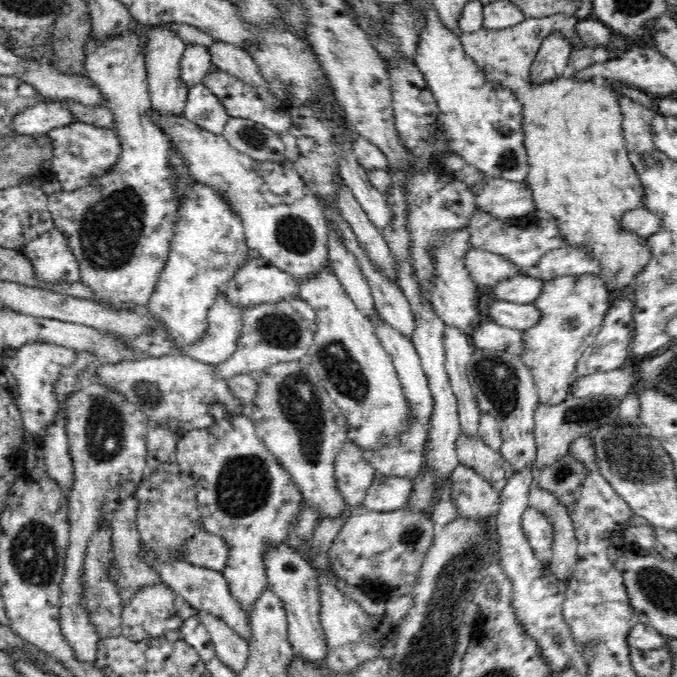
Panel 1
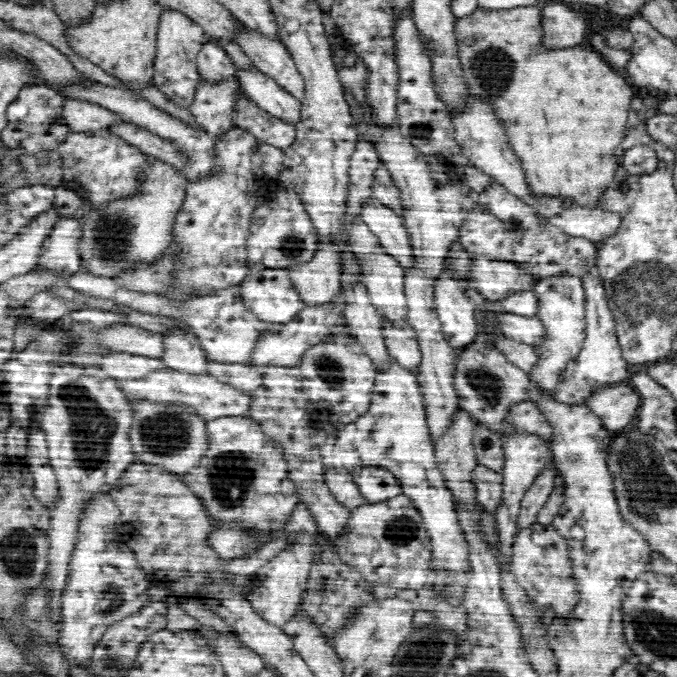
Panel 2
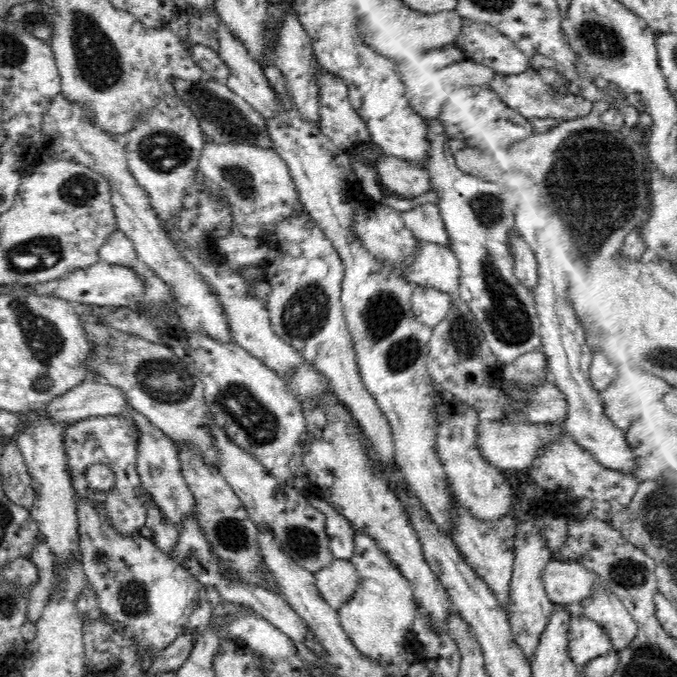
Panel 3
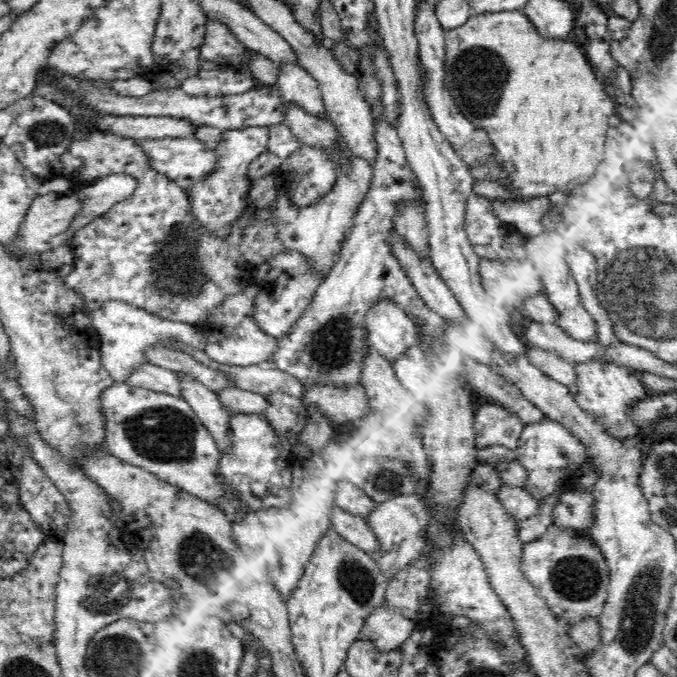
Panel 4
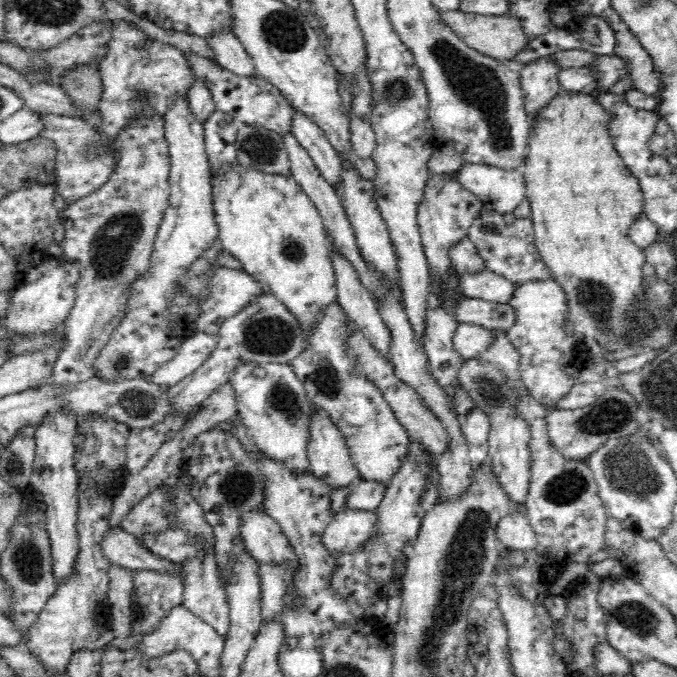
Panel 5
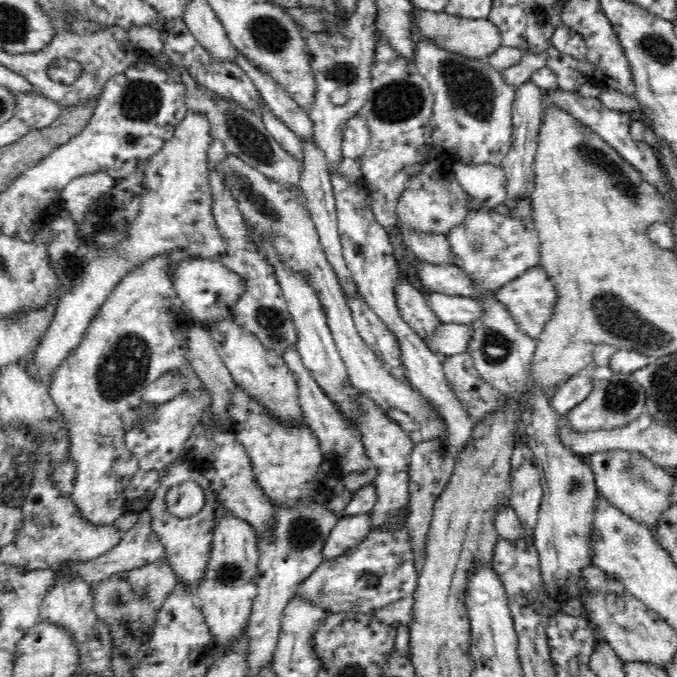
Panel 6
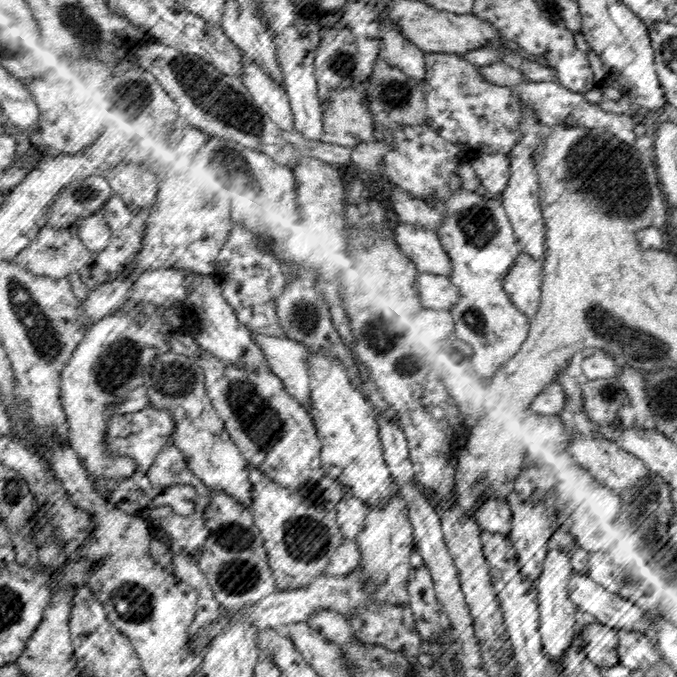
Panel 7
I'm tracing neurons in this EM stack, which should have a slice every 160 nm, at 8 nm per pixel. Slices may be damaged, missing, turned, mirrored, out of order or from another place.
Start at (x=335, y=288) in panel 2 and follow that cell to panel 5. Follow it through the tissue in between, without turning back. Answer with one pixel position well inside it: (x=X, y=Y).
(x=378, y=443)

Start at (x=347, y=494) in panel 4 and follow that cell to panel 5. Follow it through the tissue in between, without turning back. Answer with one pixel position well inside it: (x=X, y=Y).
(x=330, y=460)

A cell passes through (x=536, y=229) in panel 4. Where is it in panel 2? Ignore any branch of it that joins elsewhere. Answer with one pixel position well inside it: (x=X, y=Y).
(x=496, y=201)

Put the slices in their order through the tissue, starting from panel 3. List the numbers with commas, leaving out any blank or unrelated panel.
3, 7, 6, 5, 1, 2, 4

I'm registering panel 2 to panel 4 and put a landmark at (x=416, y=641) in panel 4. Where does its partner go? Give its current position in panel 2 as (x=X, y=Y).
(x=422, y=646)

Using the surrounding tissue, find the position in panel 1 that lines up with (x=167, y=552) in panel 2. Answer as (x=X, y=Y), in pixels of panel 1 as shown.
(x=173, y=554)

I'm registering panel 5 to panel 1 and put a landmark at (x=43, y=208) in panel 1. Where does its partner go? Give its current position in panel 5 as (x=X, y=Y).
(x=48, y=215)

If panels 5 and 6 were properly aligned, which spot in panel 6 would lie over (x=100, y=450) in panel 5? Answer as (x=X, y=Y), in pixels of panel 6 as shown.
(x=109, y=460)

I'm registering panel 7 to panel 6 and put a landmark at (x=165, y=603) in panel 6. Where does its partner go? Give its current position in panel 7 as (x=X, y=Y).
(x=178, y=603)

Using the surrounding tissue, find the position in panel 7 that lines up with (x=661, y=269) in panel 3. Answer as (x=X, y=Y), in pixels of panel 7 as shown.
(x=667, y=272)

